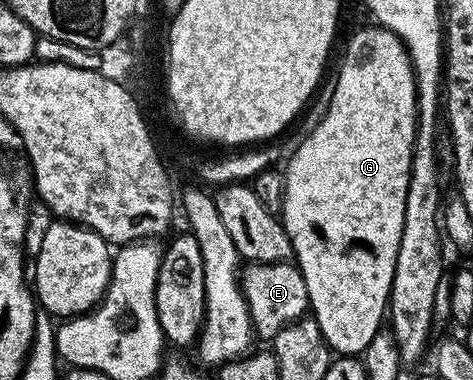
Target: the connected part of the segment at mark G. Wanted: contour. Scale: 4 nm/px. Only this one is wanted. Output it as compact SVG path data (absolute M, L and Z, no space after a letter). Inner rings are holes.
M372 26L373 28L365 28L362 32L357 32L349 40L349 45L345 48L345 57L341 60L341 69L337 72L337 81L333 84L333 93L329 96L329 105L325 108L325 117L314 126L309 132L309 137L298 146L293 152L293 157L289 160L289 165L284 165L283 171L285 174L285 201L279 213L281 224L287 230L287 238L291 238L291 246L293 247L293 256L298 268L301 269L303 278L307 282L307 294L309 295L309 306L311 309L312 319L316 320L319 330L323 330L323 338L328 342L330 349L334 353L341 356L356 357L358 354L364 353L365 347L371 342L371 338L375 338L377 332L382 331L383 321L387 316L389 307L389 291L393 285L395 278L395 258L399 254L399 242L403 234L403 218L405 217L405 199L407 198L407 186L409 185L409 175L411 174L411 162L413 161L413 143L415 142L415 134L417 133L417 83L415 82L415 74L411 66L411 58L409 51L405 48L404 41L400 40L395 33L387 28L380 26Z

